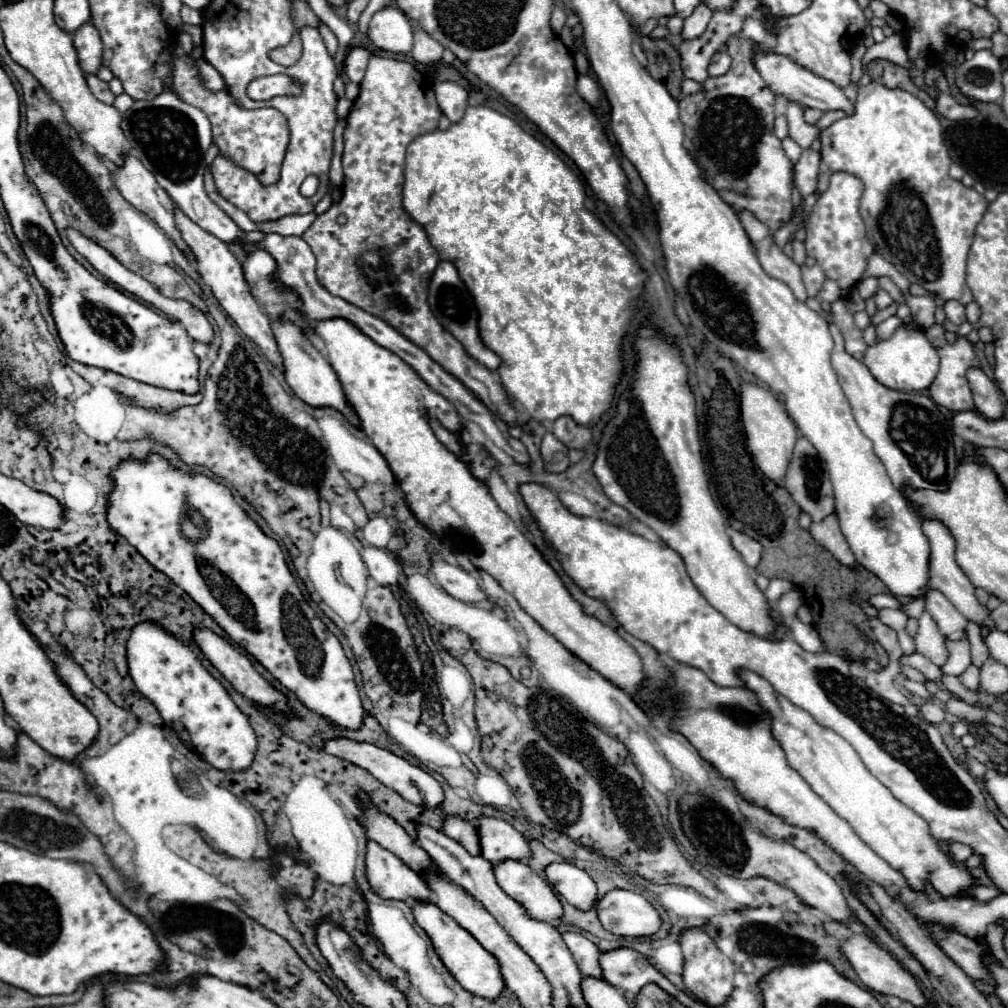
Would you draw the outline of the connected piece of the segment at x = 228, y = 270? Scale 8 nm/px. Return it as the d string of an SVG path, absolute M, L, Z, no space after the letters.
M176 210L176 226L182 232L184 242L192 248L192 254L196 258L196 268L200 272L200 276L204 278L204 282L212 288L214 296L218 298L220 306L228 312L228 316L236 322L236 326L262 350L262 354L278 368L284 372L284 362L282 362L282 354L278 350L278 342L274 338L272 332L272 322L270 318L260 310L258 302L254 300L254 296L250 294L250 288L244 280L242 274L242 264L240 260L234 258L234 254L228 250L228 244L224 244L222 240L218 240L216 236L208 234L206 230L202 230L200 226L196 226L184 212Z

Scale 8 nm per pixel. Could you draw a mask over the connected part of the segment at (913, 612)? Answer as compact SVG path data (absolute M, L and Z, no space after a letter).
M916 598L916 600L908 602L908 604L904 604L904 606L902 606L902 612L904 612L908 618L920 618L920 614L924 612L924 600Z

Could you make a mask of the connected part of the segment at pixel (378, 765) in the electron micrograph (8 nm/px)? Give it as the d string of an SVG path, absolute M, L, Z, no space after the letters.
M332 738L332 740L326 740L322 744L322 748L328 752L328 754L334 754L338 758L344 758L364 770L368 770L374 778L378 778L384 786L396 790L402 798L406 798L408 802L412 804L418 804L418 806L438 806L442 800L444 800L444 792L442 792L442 786L438 784L438 780L434 776L430 776L426 770L422 770L420 766L414 766L410 764L408 760L392 754L390 750L386 748L380 748L376 744L368 744L368 742L358 742L358 740L350 740L350 738Z

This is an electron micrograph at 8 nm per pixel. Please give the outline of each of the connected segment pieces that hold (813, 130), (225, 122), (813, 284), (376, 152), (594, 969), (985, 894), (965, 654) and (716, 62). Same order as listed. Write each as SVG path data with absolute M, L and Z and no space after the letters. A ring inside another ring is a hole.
M788 102L788 128L790 128L790 138L796 140L802 148L810 148L810 144L818 138L820 130L814 124L808 124L802 116L802 108L794 102Z
M182 56L174 62L172 88L182 100L204 110L204 114L212 122L214 142L218 144L222 154L232 158L234 164L246 168L248 172L254 172L260 178L260 182L264 182L264 184L272 184L280 178L280 166L282 166L284 152L288 146L288 120L280 110L276 110L276 108L242 110L234 104L232 96L226 90L222 90L222 92L206 90L200 84L198 70L192 64L190 56Z
M818 264L812 266L812 268L804 266L802 268L802 278L804 278L804 286L808 290L808 296L814 296L820 290L820 286L824 284L824 280L826 280L824 272L822 272L822 268Z
M372 56L368 62L368 70L364 74L364 80L360 82L360 96L354 100L354 106L346 118L346 132L344 132L344 184L342 184L342 198L340 202L332 204L330 210L314 220L314 224L304 232L304 242L312 248L316 260L318 260L318 282L334 296L344 298L346 302L366 310L368 314L374 314L382 320L386 320L390 326L394 326L400 334L404 334L410 342L420 346L434 362L438 362L446 372L456 376L492 414L496 410L496 416L508 426L524 426L528 420L522 418L522 414L516 410L514 402L506 394L506 390L500 386L498 374L488 370L486 366L478 364L448 330L442 328L442 324L434 318L430 306L428 306L428 284L430 278L440 262L438 252L428 242L428 236L424 228L408 218L408 214L402 208L402 184L404 184L404 156L408 144L432 130L438 128L442 112L436 102L432 82L422 76L412 64L392 58L380 58ZM344 214L346 224L336 224L336 216Z
M564 932L564 942L566 946L570 948L580 972L584 976L596 976L600 978L600 964L598 964L598 956L600 956L600 950L588 940L584 938L580 932Z
M990 884L990 886L976 886L976 888L968 890L968 894L970 894L972 898L980 900L980 902L988 902L988 900L996 898L996 896L998 896L998 894L1002 894L1002 892L1000 892L994 884Z
M964 638L964 642L946 642L946 644L950 650L950 658L942 666L942 670L944 674L950 674L950 676L962 676L968 670L968 666L972 666L968 638Z
M716 52L716 54L712 56L708 74L710 74L710 76L724 76L728 70L730 70L730 58L728 58L728 54L726 54L726 52Z

